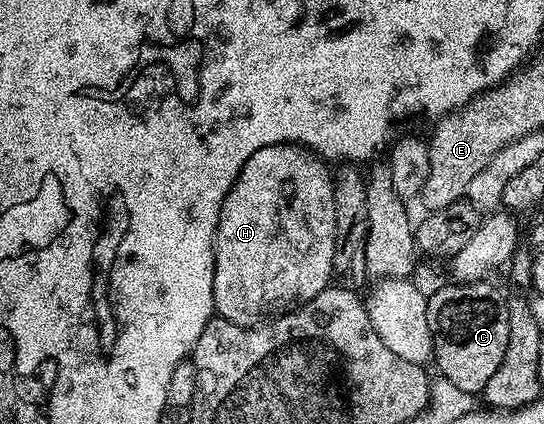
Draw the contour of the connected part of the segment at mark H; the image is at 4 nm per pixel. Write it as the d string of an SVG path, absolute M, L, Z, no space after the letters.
M275 144L258 150L246 162L246 166L238 174L230 194L222 202L220 221L216 227L216 257L214 258L214 312L221 320L229 320L243 328L256 326L261 323L260 316L275 318L283 316L285 312L291 312L293 308L314 298L323 288L329 287L328 280L334 273L336 262L336 235L334 234L334 176L329 165L321 160L315 152L299 144Z

